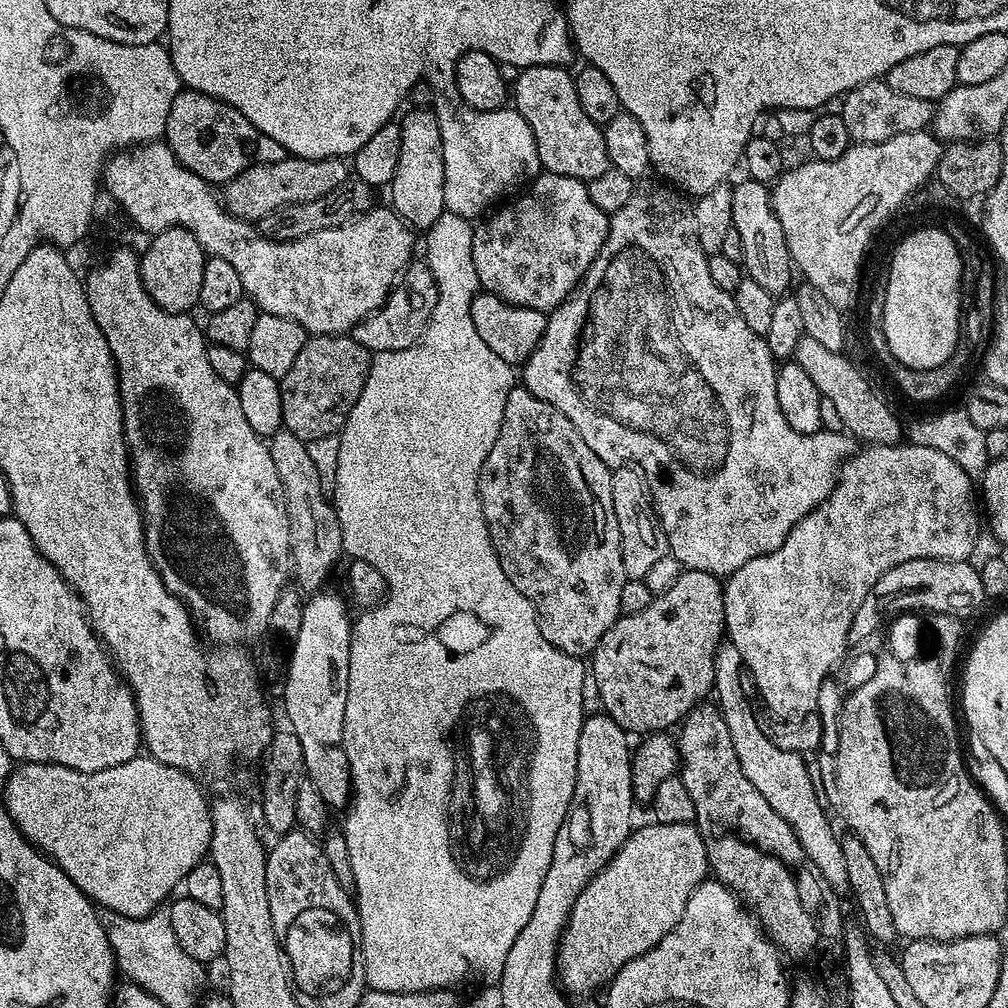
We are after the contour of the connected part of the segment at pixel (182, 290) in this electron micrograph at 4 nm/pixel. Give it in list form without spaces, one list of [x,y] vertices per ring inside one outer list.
[[[167,228],[155,233],[145,250],[139,257],[142,282],[146,286],[146,294],[162,306],[167,312],[191,313],[200,302],[202,294],[202,270],[206,253],[203,246],[194,238],[194,234],[185,228]]]

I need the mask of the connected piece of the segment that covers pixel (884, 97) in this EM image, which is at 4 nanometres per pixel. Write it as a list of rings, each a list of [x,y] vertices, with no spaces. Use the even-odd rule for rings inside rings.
[[[883,79],[871,80],[858,86],[843,99],[842,115],[846,122],[846,130],[850,130],[852,139],[857,144],[877,144],[886,142],[898,134],[922,132],[932,122],[933,101],[898,94],[898,90],[890,90],[890,86]]]

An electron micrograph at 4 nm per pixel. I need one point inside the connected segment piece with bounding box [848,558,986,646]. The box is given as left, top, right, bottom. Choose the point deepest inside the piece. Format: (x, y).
(942, 587)

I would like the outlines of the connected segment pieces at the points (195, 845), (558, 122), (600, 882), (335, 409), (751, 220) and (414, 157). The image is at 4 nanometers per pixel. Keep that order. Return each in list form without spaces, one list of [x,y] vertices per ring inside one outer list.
[[[147,754],[136,756],[130,762],[122,762],[122,766],[110,766],[110,770],[97,772],[79,772],[61,764],[21,763],[13,767],[7,782],[2,785],[2,792],[4,792],[2,802],[20,833],[53,864],[57,864],[72,879],[74,886],[78,886],[88,895],[89,900],[95,902],[101,909],[142,919],[161,907],[173,895],[171,892],[181,887],[186,874],[190,874],[190,870],[194,870],[194,866],[198,866],[200,861],[209,855],[212,846],[212,809],[209,797],[204,797],[203,790],[196,784],[199,784],[197,777],[190,776],[174,766],[166,766]]]
[[[528,66],[514,84],[514,107],[526,118],[526,126],[530,126],[530,134],[534,134],[534,146],[538,146],[540,167],[544,172],[566,174],[566,178],[578,178],[585,182],[606,174],[609,168],[604,130],[594,123],[582,110],[582,102],[578,102],[578,90],[573,73],[564,66]]]
[[[648,822],[645,828],[637,827],[614,858],[585,886],[582,894],[578,894],[578,902],[574,902],[568,925],[556,949],[556,970],[563,991],[576,997],[595,988],[603,989],[616,977],[618,970],[626,966],[626,962],[646,954],[655,944],[662,942],[662,938],[678,926],[678,918],[682,918],[690,894],[694,894],[709,872],[706,842],[695,823]]]
[[[351,335],[312,336],[305,339],[298,358],[294,358],[294,366],[290,366],[290,370],[280,380],[283,427],[305,442],[320,440],[323,436],[335,437],[343,429],[354,402],[358,402],[362,386],[366,386],[371,364],[372,356]]]
[[[749,178],[742,180],[740,185],[732,188],[730,214],[732,230],[738,234],[738,238],[742,238],[743,271],[747,279],[758,282],[758,286],[765,290],[770,290],[773,294],[787,293],[794,284],[794,265],[786,246],[782,222],[778,222],[778,214],[774,214],[769,185]]]
[[[412,108],[398,123],[402,134],[402,150],[398,154],[398,170],[390,185],[392,201],[390,207],[397,212],[409,228],[427,230],[438,222],[445,212],[443,202],[443,148],[442,135],[433,111],[427,108]]]

